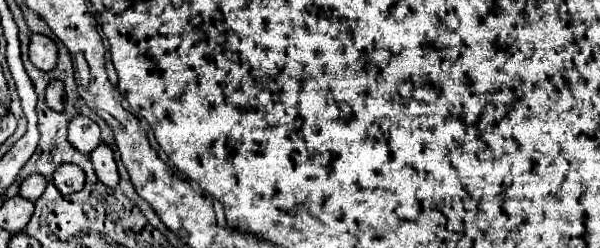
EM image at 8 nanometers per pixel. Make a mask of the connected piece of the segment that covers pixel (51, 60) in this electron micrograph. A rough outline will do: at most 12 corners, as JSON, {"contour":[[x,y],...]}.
{"contour":[[30,35],[30,61],[52,71],[56,43],[46,35]]}

